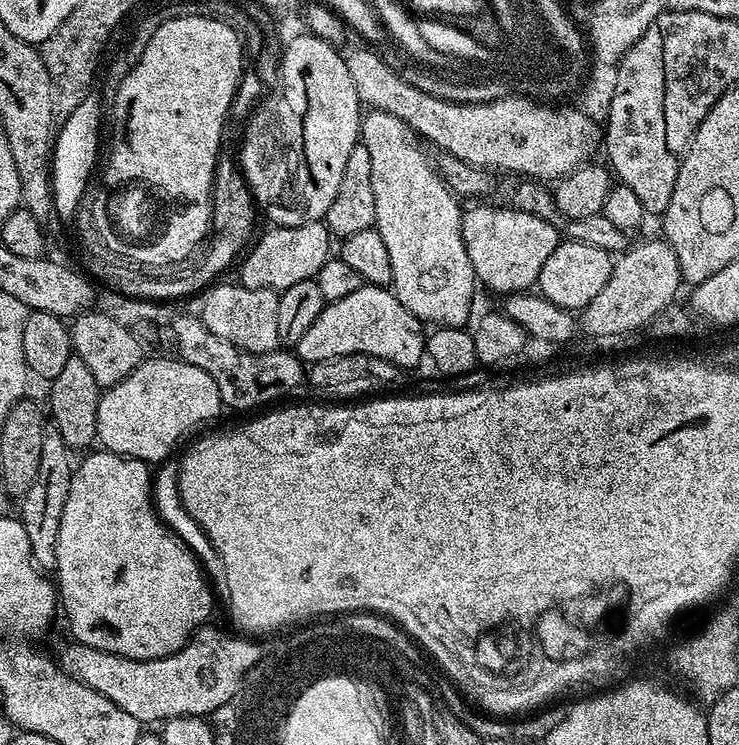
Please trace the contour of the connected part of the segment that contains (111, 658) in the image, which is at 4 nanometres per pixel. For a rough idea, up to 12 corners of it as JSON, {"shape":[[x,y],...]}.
{"shape":[[203,628],[131,660],[71,642],[58,667],[135,720],[207,717],[254,651]]}

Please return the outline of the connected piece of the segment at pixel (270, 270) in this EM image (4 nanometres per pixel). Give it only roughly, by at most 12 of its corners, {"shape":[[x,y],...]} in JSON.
{"shape":[[327,223],[272,226],[243,253],[243,288],[283,290],[330,259]]}

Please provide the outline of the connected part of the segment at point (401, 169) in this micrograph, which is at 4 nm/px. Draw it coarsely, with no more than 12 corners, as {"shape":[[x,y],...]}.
{"shape":[[365,111],[391,291],[465,327],[461,201],[406,122]]}

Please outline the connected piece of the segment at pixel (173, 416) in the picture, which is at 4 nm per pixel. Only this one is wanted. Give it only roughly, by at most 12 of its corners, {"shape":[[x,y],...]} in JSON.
{"shape":[[145,358],[103,389],[96,440],[169,459],[222,412],[218,385],[185,360]]}

